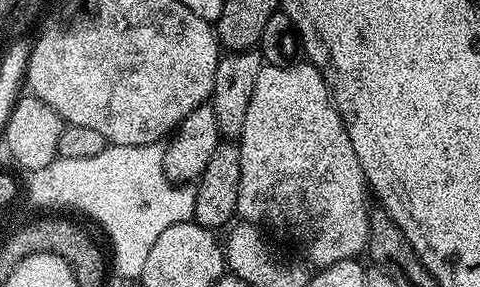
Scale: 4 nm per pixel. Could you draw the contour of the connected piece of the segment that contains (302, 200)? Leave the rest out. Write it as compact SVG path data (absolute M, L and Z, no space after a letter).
M288 61L284 64L267 63L264 65L261 73L257 73L257 83L253 85L253 97L249 97L249 109L245 109L243 133L238 136L237 142L241 153L241 161L239 162L241 165L241 185L237 189L237 215L240 220L254 223L263 229L272 227L273 230L280 231L281 234L295 239L296 245L303 250L304 257L308 259L306 262L315 269L337 265L337 261L359 259L366 252L372 213L372 208L367 207L367 195L369 199L367 178L363 176L361 161L357 161L357 153L353 153L353 141L349 141L349 133L345 129L339 110L331 99L331 90L327 88L326 81L312 63Z

